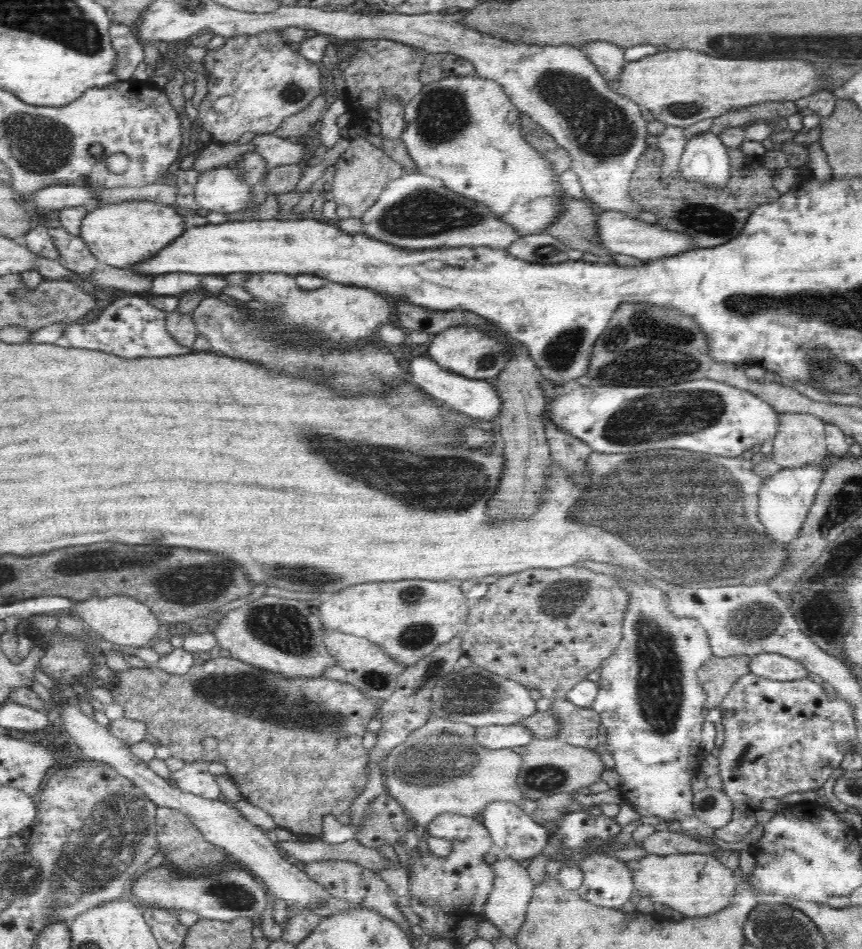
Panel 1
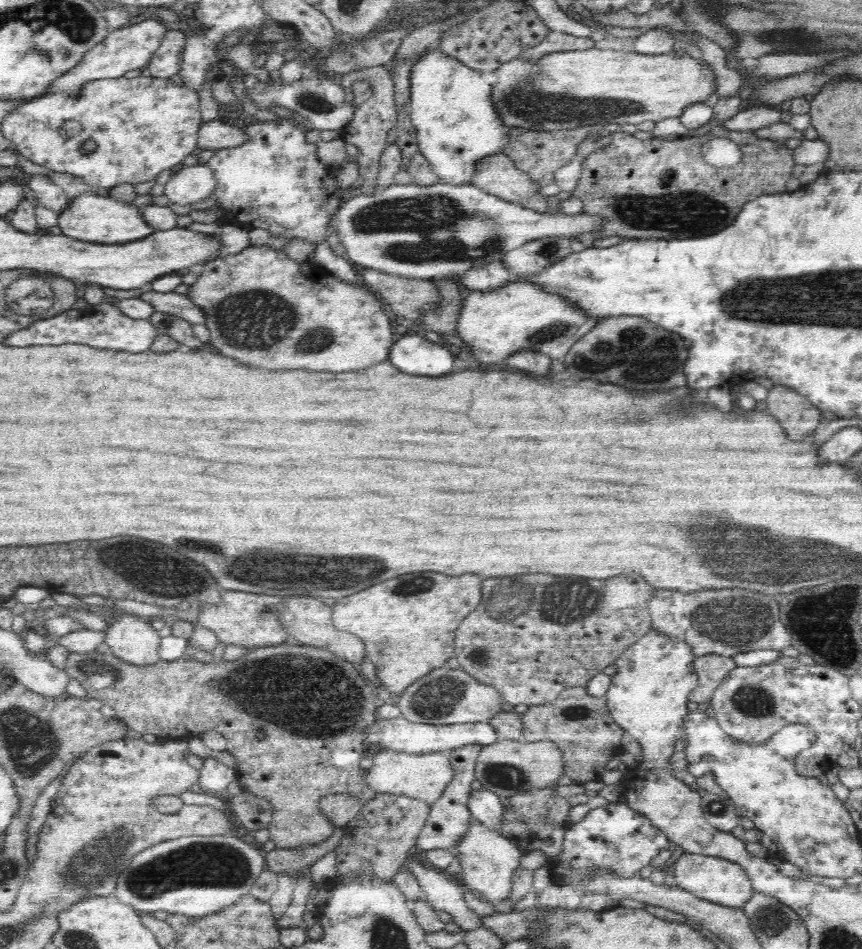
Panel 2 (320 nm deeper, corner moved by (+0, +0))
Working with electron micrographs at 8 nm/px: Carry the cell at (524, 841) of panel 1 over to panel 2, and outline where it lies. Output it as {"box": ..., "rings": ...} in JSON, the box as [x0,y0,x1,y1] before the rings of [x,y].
{"box":[467,789,504,830],"rings":[[[486,789],[473,790],[467,807],[475,820],[480,821],[490,830],[497,830],[502,824],[504,806],[500,797]]]}

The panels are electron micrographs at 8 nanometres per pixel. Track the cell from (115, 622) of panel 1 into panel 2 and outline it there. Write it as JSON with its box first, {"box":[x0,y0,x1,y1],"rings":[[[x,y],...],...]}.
{"box":[105,613,161,666],"rings":[[[118,613],[108,620],[109,627],[105,631],[105,642],[114,657],[136,666],[156,664],[161,660],[159,656],[161,637],[151,626],[150,620],[124,613]]]}

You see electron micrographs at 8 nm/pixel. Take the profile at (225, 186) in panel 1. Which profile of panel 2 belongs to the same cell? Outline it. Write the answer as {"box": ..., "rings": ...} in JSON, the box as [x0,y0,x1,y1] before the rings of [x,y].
{"box":[164,163,214,205],"rings":[[[198,163],[174,173],[164,185],[164,196],[174,204],[191,205],[209,197],[214,189],[214,171]]]}

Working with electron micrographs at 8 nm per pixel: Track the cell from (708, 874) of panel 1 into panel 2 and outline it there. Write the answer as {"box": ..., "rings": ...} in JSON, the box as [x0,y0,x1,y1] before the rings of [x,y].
{"box":[672,853,755,908],"rings":[[[684,853],[672,867],[674,883],[692,895],[724,905],[725,907],[743,908],[755,893],[750,877],[743,867],[719,857]]]}

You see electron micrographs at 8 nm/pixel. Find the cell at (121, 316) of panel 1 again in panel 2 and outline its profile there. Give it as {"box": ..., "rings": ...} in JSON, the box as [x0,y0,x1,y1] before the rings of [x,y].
{"box":[2,300,158,352],"rings":[[[106,300],[102,304],[91,305],[87,310],[80,311],[78,309],[70,309],[60,313],[59,315],[48,319],[34,321],[30,326],[20,329],[7,335],[2,344],[6,346],[60,346],[60,344],[88,344],[92,348],[106,348],[106,350],[124,350],[124,352],[144,352],[148,351],[154,339],[158,336],[155,325],[148,319],[134,320],[130,316],[126,316],[116,305],[117,300]]]}

